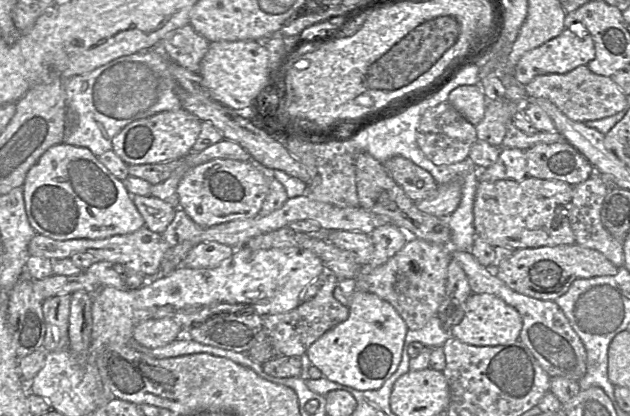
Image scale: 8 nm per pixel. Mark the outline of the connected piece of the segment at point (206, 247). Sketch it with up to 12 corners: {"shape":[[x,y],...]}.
{"shape":[[218,242],[195,245],[182,266],[214,268],[235,248]]}

